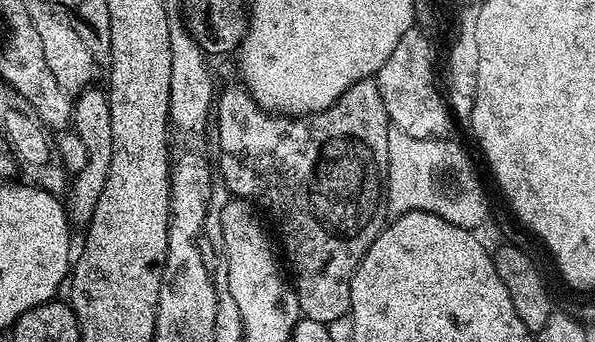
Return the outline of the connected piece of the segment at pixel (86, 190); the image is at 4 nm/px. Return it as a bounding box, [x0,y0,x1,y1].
[65,86,113,226]

